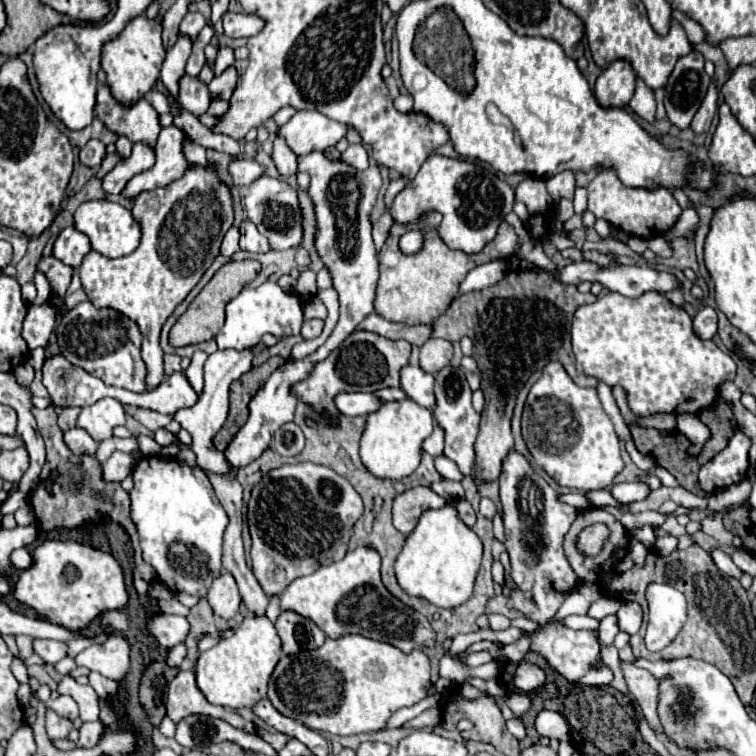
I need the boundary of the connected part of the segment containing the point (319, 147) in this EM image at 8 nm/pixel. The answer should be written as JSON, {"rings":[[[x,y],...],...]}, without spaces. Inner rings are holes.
{"rings":[[[297,111],[285,125],[279,127],[277,135],[285,139],[289,149],[301,157],[311,151],[325,151],[345,137],[347,125],[325,117],[319,111]]]}

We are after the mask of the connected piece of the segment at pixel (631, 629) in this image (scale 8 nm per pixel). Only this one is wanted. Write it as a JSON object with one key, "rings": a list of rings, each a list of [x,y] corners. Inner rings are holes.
{"rings":[[[623,603],[621,609],[617,611],[617,619],[619,619],[619,629],[629,633],[629,635],[635,635],[641,627],[641,621],[643,621],[643,613],[641,613],[641,607],[637,603]]]}

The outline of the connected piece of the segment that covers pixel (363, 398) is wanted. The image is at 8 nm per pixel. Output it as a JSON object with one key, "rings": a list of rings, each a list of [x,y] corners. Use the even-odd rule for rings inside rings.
{"rings":[[[337,393],[335,407],[343,415],[369,415],[381,407],[381,399],[373,393]]]}

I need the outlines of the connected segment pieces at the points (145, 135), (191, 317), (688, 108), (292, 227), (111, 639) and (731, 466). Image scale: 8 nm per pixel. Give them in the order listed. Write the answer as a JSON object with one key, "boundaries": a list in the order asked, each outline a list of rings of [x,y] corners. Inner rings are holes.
{"boundaries":[[[[101,85],[97,91],[95,113],[117,135],[125,135],[131,141],[145,141],[147,145],[155,147],[155,141],[161,129],[157,119],[159,115],[145,99],[125,109],[125,105],[121,105],[119,101],[113,101],[113,93],[109,85]]],[[[243,259],[243,261],[231,261],[227,265],[223,265],[213,279],[205,285],[205,289],[201,289],[201,293],[193,299],[193,303],[189,305],[189,309],[177,319],[177,323],[173,325],[171,333],[169,333],[169,343],[173,347],[183,347],[183,345],[191,345],[191,343],[203,343],[213,339],[219,329],[223,327],[225,321],[225,305],[239,295],[239,291],[257,277],[261,269],[261,263],[255,259]]],[[[695,51],[687,57],[681,57],[665,85],[663,105],[667,111],[667,119],[679,129],[689,127],[707,93],[711,79],[705,73],[703,63],[703,55]]],[[[263,173],[257,181],[253,181],[253,185],[249,185],[247,195],[243,197],[243,205],[245,205],[247,217],[269,239],[271,249],[283,251],[301,243],[303,227],[301,227],[301,209],[297,203],[297,193],[285,181],[273,179],[267,173]]],[[[109,635],[101,645],[91,645],[75,657],[77,665],[97,671],[113,681],[121,681],[129,671],[131,645],[123,635]]],[[[737,431],[729,445],[719,451],[709,463],[705,463],[699,471],[699,485],[705,493],[715,493],[719,489],[731,487],[747,477],[749,467],[749,447],[751,439]]]]}

